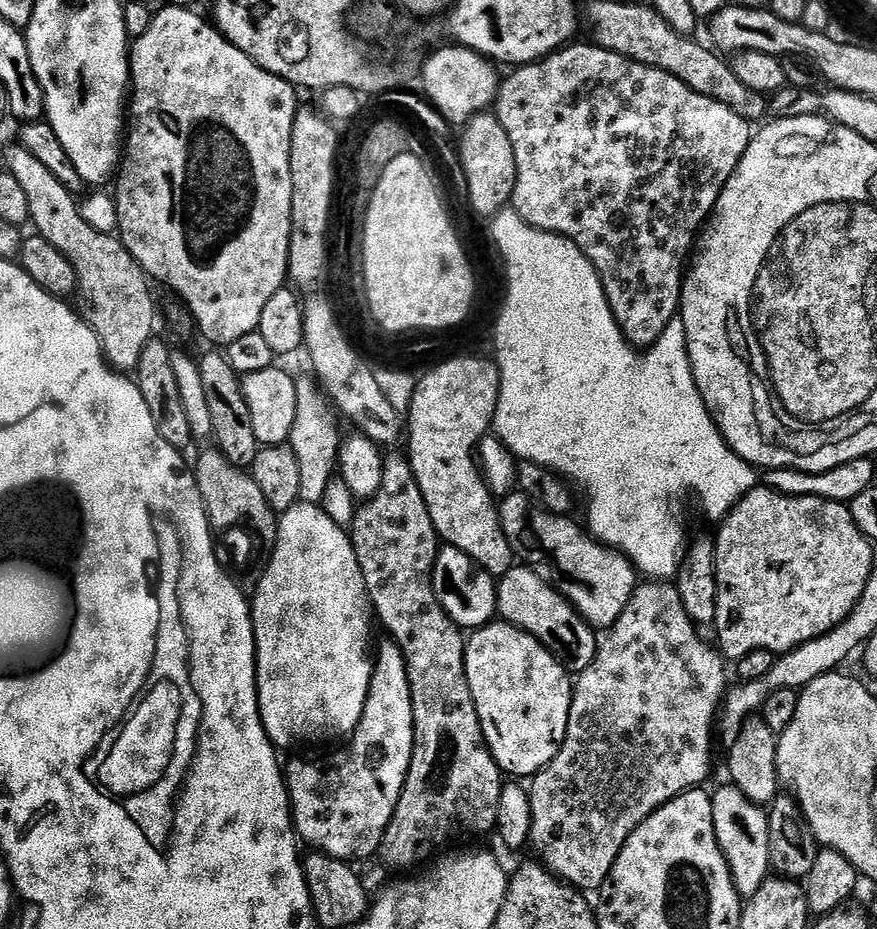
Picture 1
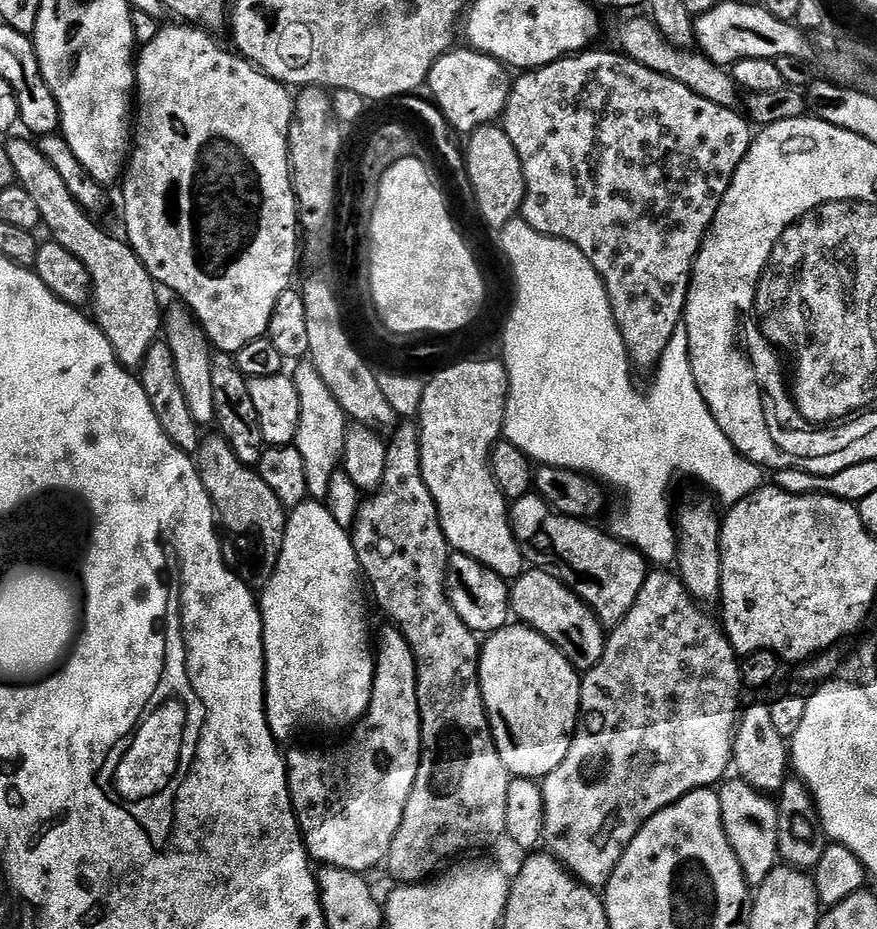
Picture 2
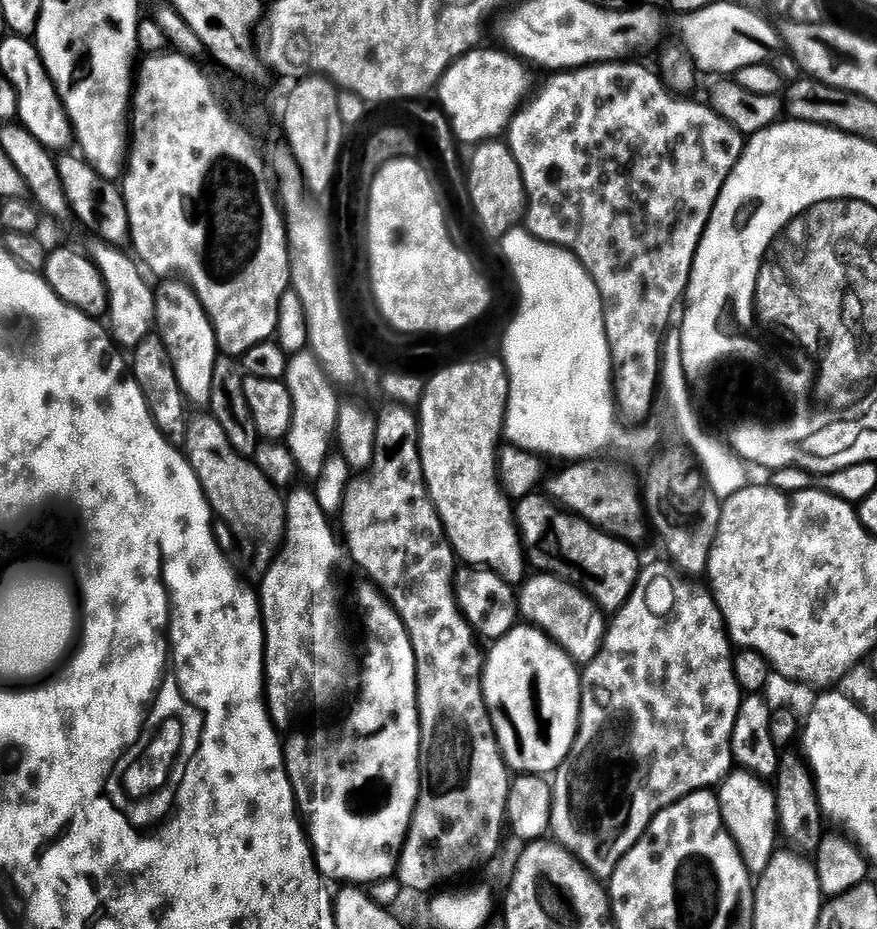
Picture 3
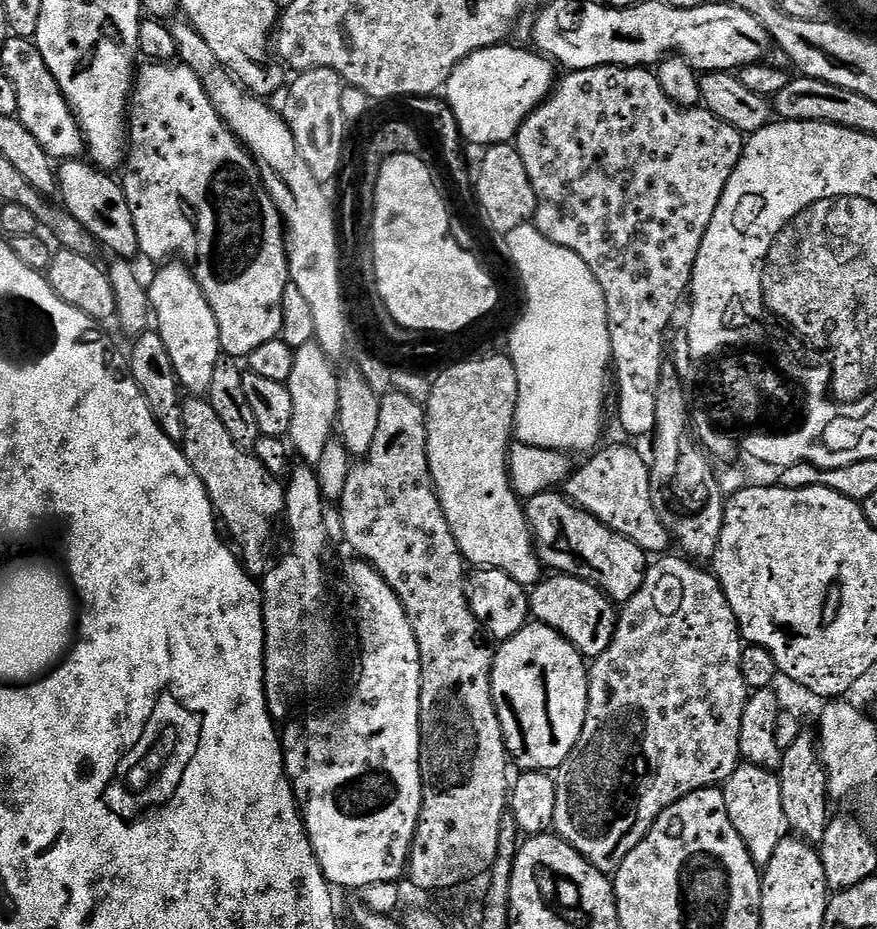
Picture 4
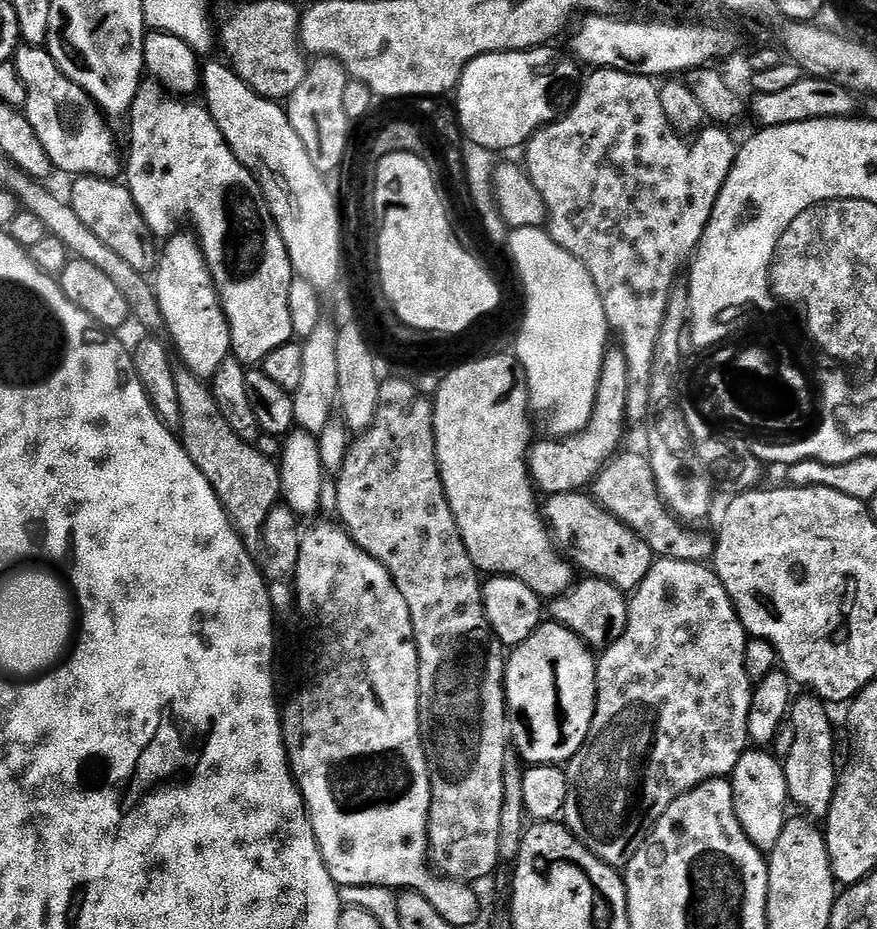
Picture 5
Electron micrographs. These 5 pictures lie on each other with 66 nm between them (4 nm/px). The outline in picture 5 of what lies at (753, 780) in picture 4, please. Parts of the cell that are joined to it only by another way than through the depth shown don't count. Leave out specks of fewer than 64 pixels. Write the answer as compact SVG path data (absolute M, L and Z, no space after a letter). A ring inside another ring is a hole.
M756 750L751 751L740 756L730 777L732 805L736 821L744 835L756 849L768 854L771 853L786 823L786 817L784 817L781 807L787 803L788 792L783 771L766 772L762 767L764 758L760 755L763 753Z

